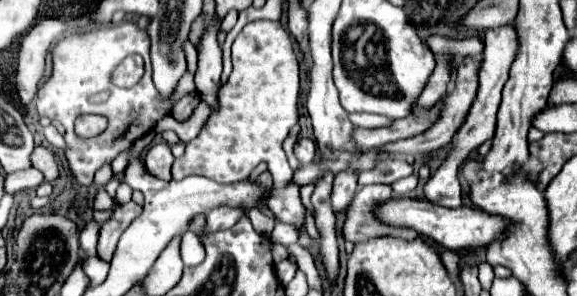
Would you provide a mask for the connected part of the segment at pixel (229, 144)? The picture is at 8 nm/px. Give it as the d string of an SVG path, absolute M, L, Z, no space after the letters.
M252 21L248 23L240 35L236 37L232 45L232 75L226 81L226 85L220 87L218 99L220 105L218 109L210 115L206 125L202 127L200 135L186 143L186 151L180 159L174 161L172 165L172 179L184 179L188 175L202 175L218 183L236 183L242 179L248 179L252 169L258 163L268 163L268 171L274 177L274 193L268 201L268 209L272 211L274 219L278 223L292 223L300 233L298 233L298 245L304 249L312 249L314 241L306 233L304 221L306 221L306 209L300 201L300 191L290 183L292 179L292 169L288 165L286 153L282 149L284 139L288 137L288 131L292 125L298 123L298 93L300 93L300 69L298 59L292 49L292 39L290 33L278 23L278 21Z

